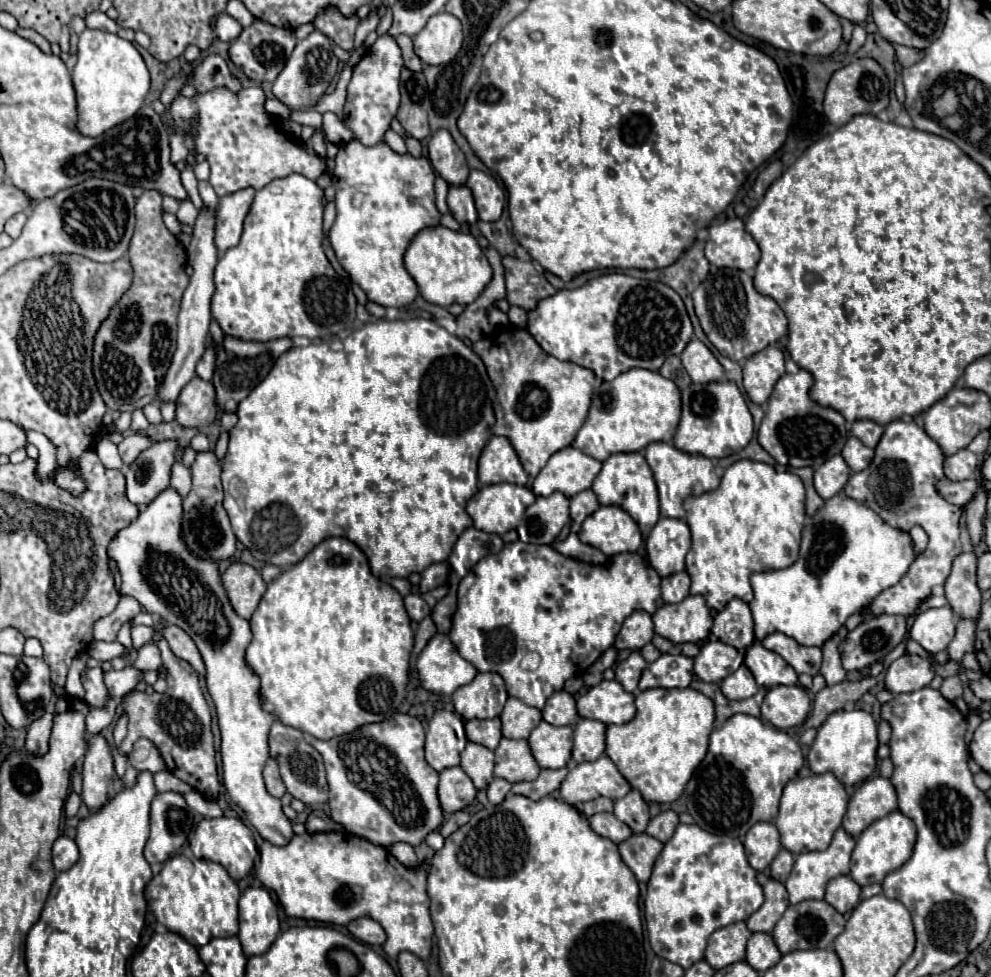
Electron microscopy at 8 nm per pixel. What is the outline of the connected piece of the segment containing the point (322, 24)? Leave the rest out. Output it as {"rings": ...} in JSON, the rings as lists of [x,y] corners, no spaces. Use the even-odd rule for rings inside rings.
{"rings":[[[327,6],[325,10],[319,10],[317,18],[313,18],[313,26],[319,32],[323,32],[325,36],[329,36],[343,50],[353,48],[353,38],[355,38],[357,24],[359,24],[357,14],[345,18],[345,14],[341,14],[335,6]]]}

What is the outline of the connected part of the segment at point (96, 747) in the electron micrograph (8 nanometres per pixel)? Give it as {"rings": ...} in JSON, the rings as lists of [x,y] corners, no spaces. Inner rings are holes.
{"rings":[[[101,734],[87,736],[87,752],[83,758],[83,792],[81,798],[89,810],[97,810],[115,794],[115,770],[111,748]]]}

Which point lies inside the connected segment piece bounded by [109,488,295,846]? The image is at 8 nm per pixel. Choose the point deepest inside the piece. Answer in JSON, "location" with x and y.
{"location":[156,568]}

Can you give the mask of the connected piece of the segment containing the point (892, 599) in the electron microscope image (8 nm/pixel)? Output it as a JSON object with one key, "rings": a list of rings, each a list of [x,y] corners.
{"rings":[[[893,420],[885,426],[885,432],[875,448],[875,458],[869,464],[869,468],[861,474],[851,474],[851,484],[859,488],[855,490],[853,486],[847,486],[843,490],[851,492],[849,498],[869,504],[869,508],[873,508],[887,524],[895,528],[911,530],[915,524],[919,524],[925,532],[929,532],[929,544],[925,552],[917,556],[917,560],[911,564],[909,572],[901,578],[901,582],[881,592],[867,608],[875,616],[913,614],[917,606],[931,594],[931,590],[945,582],[953,558],[963,552],[959,542],[959,520],[963,510],[945,502],[933,486],[935,480],[945,478],[943,458],[945,456],[939,444],[933,438],[929,438],[921,426],[917,426],[915,422]]]}

